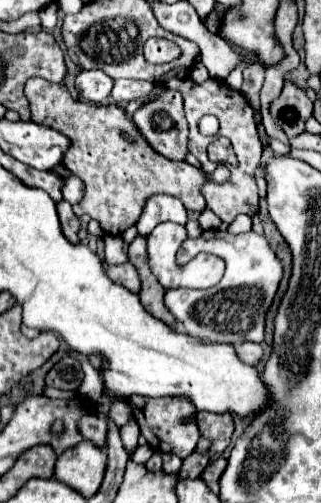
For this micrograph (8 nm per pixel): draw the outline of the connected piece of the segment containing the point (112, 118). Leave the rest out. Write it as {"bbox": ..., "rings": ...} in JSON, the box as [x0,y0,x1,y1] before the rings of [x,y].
{"bbox":[25,77,231,235],"rings":[[[39,77],[27,81],[25,95],[31,103],[31,119],[35,123],[53,127],[71,139],[71,149],[65,153],[63,163],[85,183],[85,197],[73,207],[75,215],[87,213],[91,219],[99,221],[103,231],[109,235],[119,235],[127,227],[135,225],[143,203],[153,193],[175,195],[187,209],[201,211],[205,207],[201,193],[203,185],[207,181],[227,183],[231,179],[231,171],[225,165],[219,165],[209,175],[185,161],[169,161],[161,157],[145,143],[145,139],[135,131],[133,121],[125,117],[123,109],[117,105],[77,101],[63,85],[55,85]]]}

